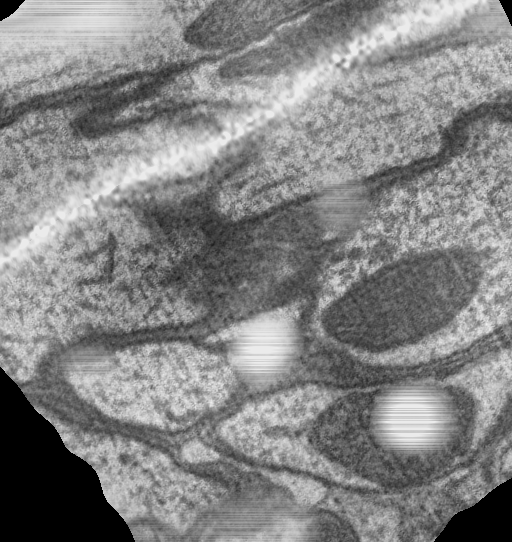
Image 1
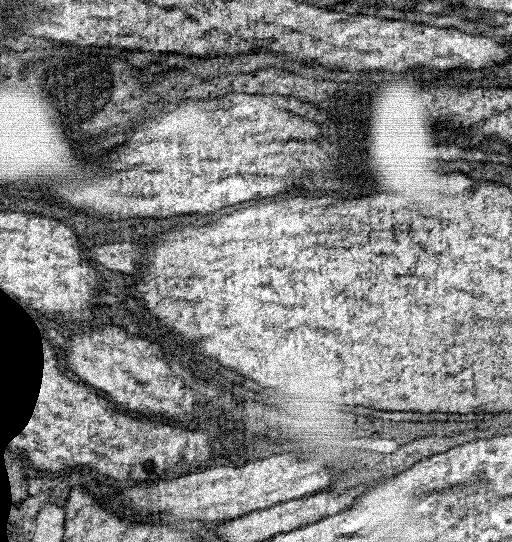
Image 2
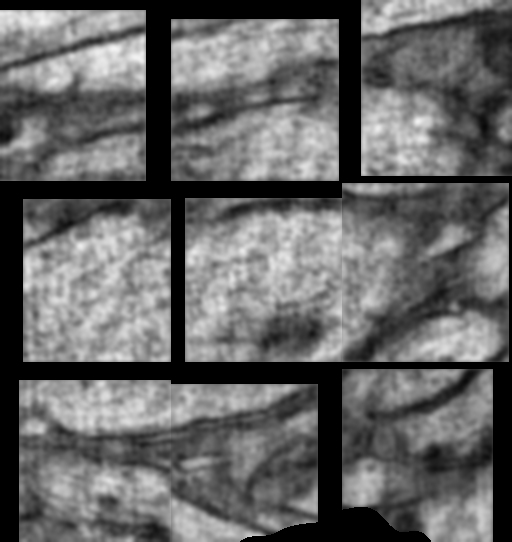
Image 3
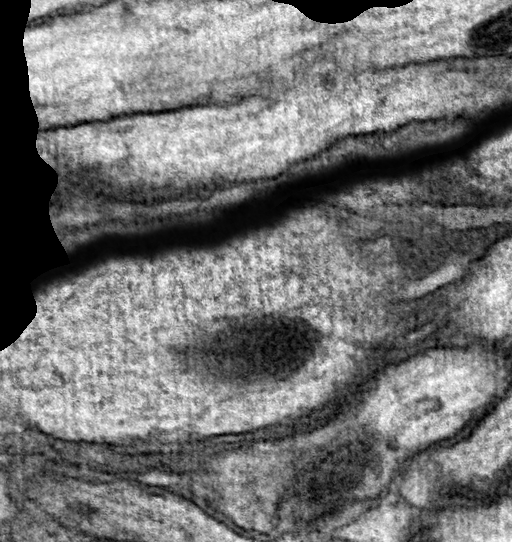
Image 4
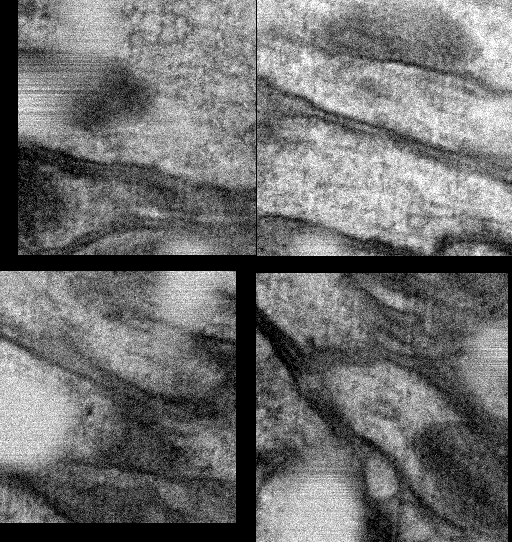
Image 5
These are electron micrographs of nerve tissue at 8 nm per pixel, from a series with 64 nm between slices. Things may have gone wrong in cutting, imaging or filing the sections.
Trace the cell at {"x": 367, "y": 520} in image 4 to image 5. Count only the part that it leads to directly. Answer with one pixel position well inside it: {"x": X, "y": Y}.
{"x": 415, "y": 528}

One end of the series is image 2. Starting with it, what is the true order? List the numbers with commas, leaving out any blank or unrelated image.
2, 3, 4, 5, 1

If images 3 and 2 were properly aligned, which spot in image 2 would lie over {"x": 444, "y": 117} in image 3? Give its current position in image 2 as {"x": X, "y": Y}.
{"x": 148, "y": 146}

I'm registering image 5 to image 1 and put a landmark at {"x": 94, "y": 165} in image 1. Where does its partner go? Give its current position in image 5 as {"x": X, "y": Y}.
{"x": 137, "y": 339}

